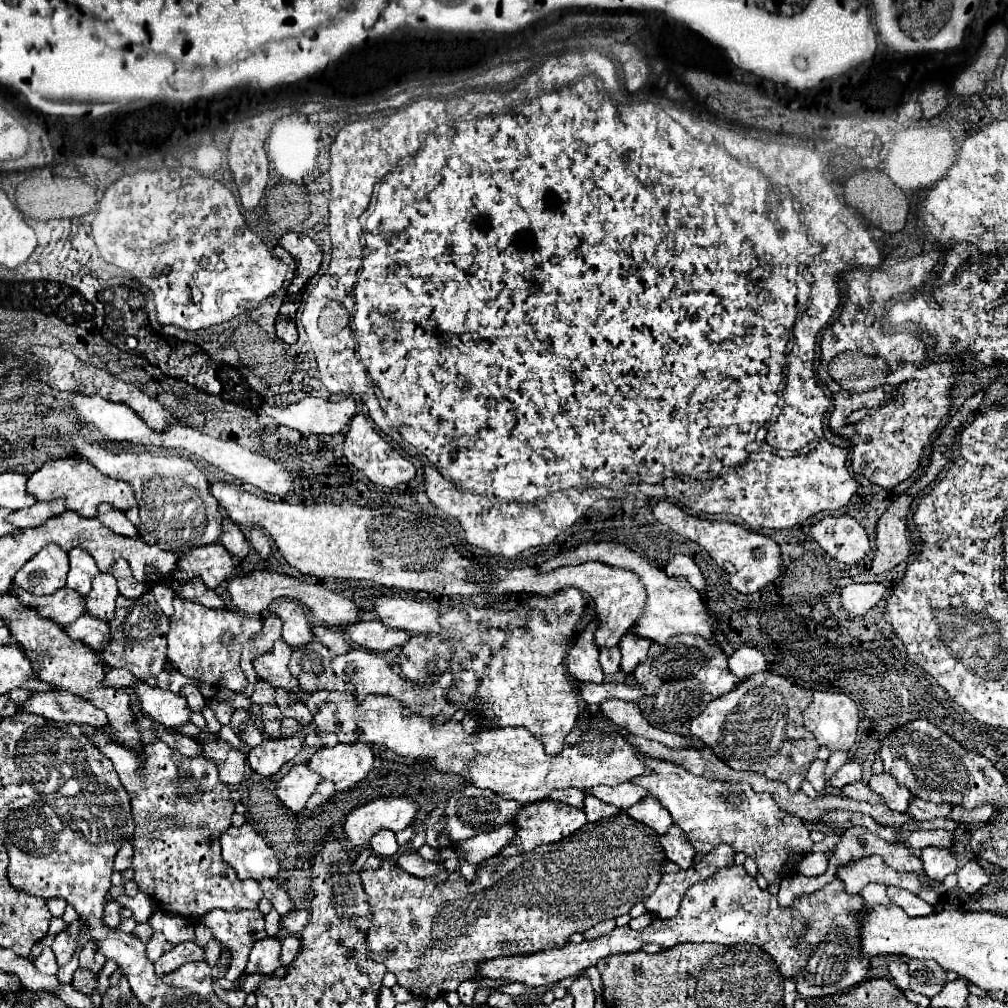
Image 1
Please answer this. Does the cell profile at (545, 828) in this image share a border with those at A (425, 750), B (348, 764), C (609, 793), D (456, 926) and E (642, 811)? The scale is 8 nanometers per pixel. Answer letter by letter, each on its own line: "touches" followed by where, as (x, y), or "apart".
A: touches (537, 800)
B: apart
C: apart
D: touches (544, 843)
E: apart

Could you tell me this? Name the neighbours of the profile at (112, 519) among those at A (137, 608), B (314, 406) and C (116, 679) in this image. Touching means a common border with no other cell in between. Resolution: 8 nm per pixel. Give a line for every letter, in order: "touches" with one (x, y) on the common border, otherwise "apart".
A: apart
B: apart
C: apart

